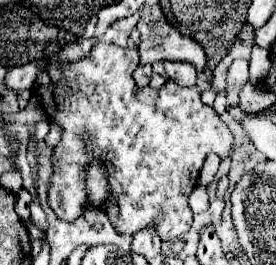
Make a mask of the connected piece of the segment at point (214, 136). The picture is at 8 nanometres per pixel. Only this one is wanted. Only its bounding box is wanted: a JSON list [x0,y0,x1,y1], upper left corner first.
[33,43,233,241]

